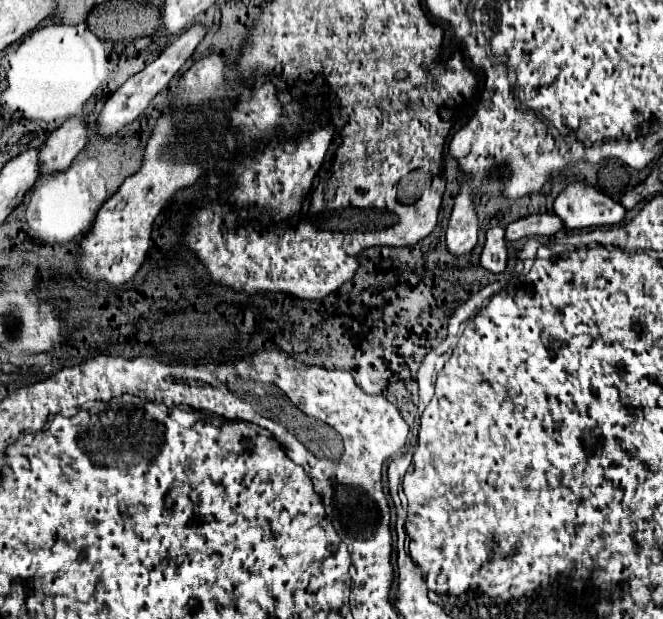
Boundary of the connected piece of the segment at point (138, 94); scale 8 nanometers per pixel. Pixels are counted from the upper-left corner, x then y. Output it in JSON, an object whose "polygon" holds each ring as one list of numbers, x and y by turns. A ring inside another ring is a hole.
{"polygon":[[193,24,191,28,187,28,187,32,183,32,179,38,175,38,167,48,163,48,163,52,151,64,147,64,141,72,137,72,133,78,129,78,115,94,111,94,109,100,105,102,99,118,97,118,99,134,113,136,123,126,131,124,149,106,149,102,171,82,171,78,179,72,179,68,193,56,197,44,205,38,205,34,207,34,207,28,203,24]]}

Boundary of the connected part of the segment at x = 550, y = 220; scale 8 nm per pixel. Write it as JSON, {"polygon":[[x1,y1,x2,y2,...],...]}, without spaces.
{"polygon":[[531,214,507,226,507,240,521,240,529,236,551,236,563,228,563,220,555,214]]}

